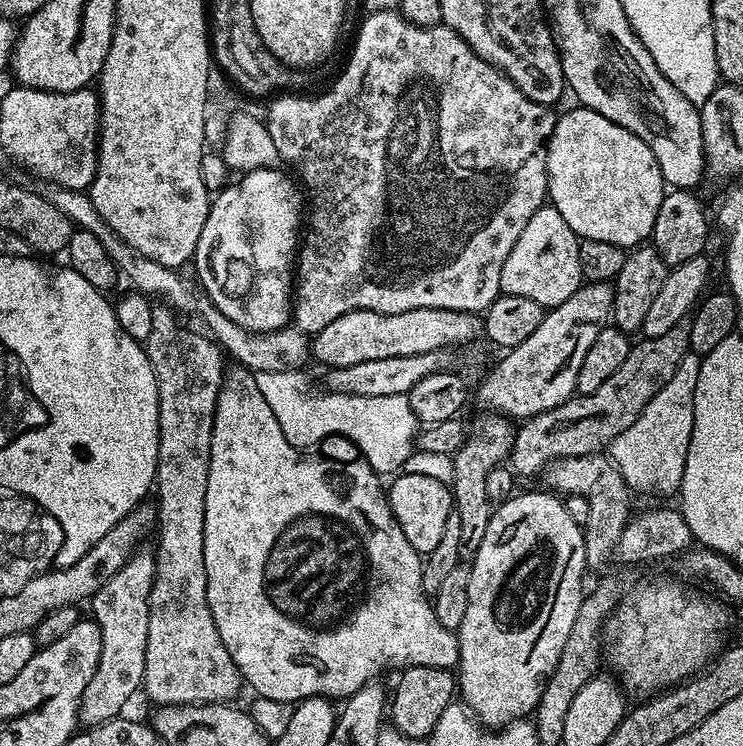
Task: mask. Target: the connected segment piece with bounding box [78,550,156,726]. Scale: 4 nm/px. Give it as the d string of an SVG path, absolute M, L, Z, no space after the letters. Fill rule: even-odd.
M137 550L122 566L122 570L118 570L118 574L114 574L114 578L110 578L110 582L106 582L106 586L102 586L102 590L98 590L98 594L92 596L90 601L92 612L90 612L90 616L91 619L96 621L96 625L100 627L102 654L98 658L94 678L90 678L86 690L80 696L78 720L81 725L91 726L101 724L107 720L117 719L123 713L120 711L131 702L132 695L141 691L144 682L144 671L146 670L146 634L150 626L150 590L155 580L155 555L151 551Z

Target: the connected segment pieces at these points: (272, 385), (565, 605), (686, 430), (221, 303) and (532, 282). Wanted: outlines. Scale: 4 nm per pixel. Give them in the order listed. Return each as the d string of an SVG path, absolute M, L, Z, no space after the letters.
M266 370L255 373L258 390L262 390L262 398L266 398L274 418L278 418L278 426L282 426L282 434L286 442L290 442L295 448L308 450L319 445L320 441L328 436L345 436L350 442L354 442L354 446L358 446L360 455L366 458L368 465L381 477L388 478L399 473L403 469L406 458L414 451L414 439L418 434L418 421L414 410L410 410L407 396L386 394L383 398L366 398L362 394L340 394L327 390L315 392L308 385L304 374L300 370L294 372Z
M543 490L544 492L524 492L513 494L507 500L497 503L495 505L492 517L490 518L490 526L486 526L486 535L482 538L482 546L478 546L475 556L470 561L468 573L470 574L470 586L468 587L468 601L466 602L466 614L462 617L462 626L458 630L458 639L460 642L460 662L458 665L458 696L461 701L466 705L472 715L480 721L486 728L493 730L497 728L504 728L507 724L512 724L516 720L522 720L531 717L535 713L540 695L544 689L544 684L548 680L548 675L554 670L554 666L558 666L558 658L562 654L562 646L566 646L566 638L570 638L570 630L574 627L574 618L578 618L578 610L580 609L580 601L586 595L586 584L584 588L584 572L586 573L586 565L584 562L584 529L578 523L570 519L570 514L566 514L566 506L563 499L559 495L553 494L551 491Z
M694 351L683 356L677 370L669 382L646 404L638 416L621 434L611 440L608 456L623 476L624 483L631 491L660 492L675 495L680 488L682 474L685 472L686 454L689 453L690 438L693 436L694 388L701 372L702 358Z
M240 179L215 193L208 206L206 226L198 238L194 265L200 271L198 283L214 306L251 332L273 332L289 327L294 295L294 265L302 239L302 192L293 184L244 184Z
M545 206L537 210L526 226L522 226L522 234L514 242L514 248L502 266L500 290L503 295L530 298L530 302L538 302L545 308L557 308L570 294L578 291L584 280L582 262L578 262L578 246L581 239L566 226L566 218L558 214L558 210Z

